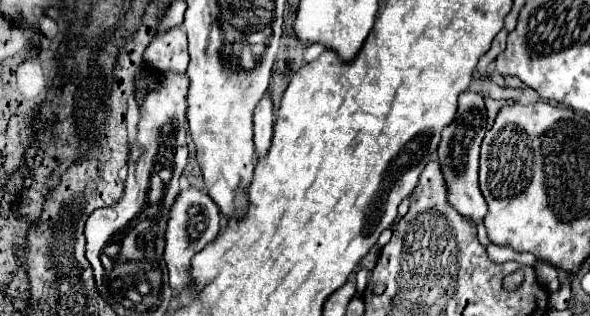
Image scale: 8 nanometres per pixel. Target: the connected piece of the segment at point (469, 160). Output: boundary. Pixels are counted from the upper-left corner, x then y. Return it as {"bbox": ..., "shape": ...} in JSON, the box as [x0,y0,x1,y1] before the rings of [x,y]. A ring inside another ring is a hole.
{"bbox":[438,91,488,225],"shape":[[[464,91],[458,97],[458,113],[454,121],[446,125],[442,131],[442,141],[438,145],[438,159],[448,187],[450,207],[454,207],[460,215],[464,215],[472,225],[478,225],[488,213],[486,201],[478,187],[478,153],[480,153],[480,143],[484,133],[486,133],[484,99],[474,91]]]}

